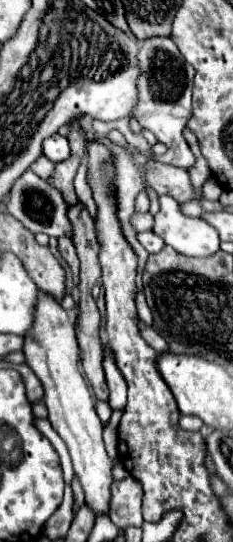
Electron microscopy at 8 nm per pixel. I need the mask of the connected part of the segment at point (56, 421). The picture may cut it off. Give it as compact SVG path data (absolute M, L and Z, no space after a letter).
M38 291L38 303L34 309L34 325L24 335L26 363L34 369L38 379L44 385L44 403L48 407L48 421L56 429L56 433L64 439L74 471L82 481L86 503L94 513L108 513L110 503L110 485L112 485L112 467L118 459L110 459L102 441L102 423L94 409L92 393L78 371L78 343L74 333L74 323L68 313L62 309L60 301L50 297L44 291Z

